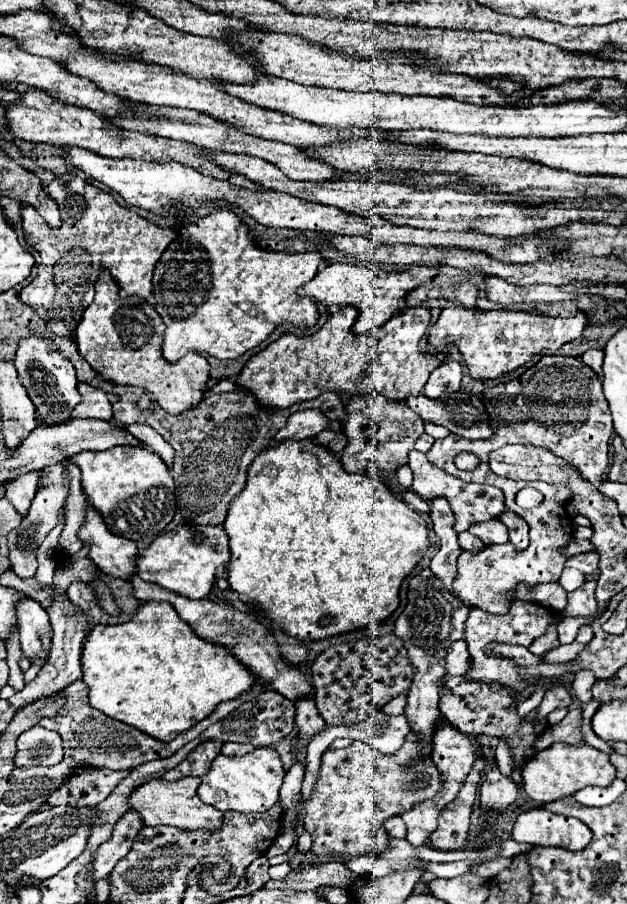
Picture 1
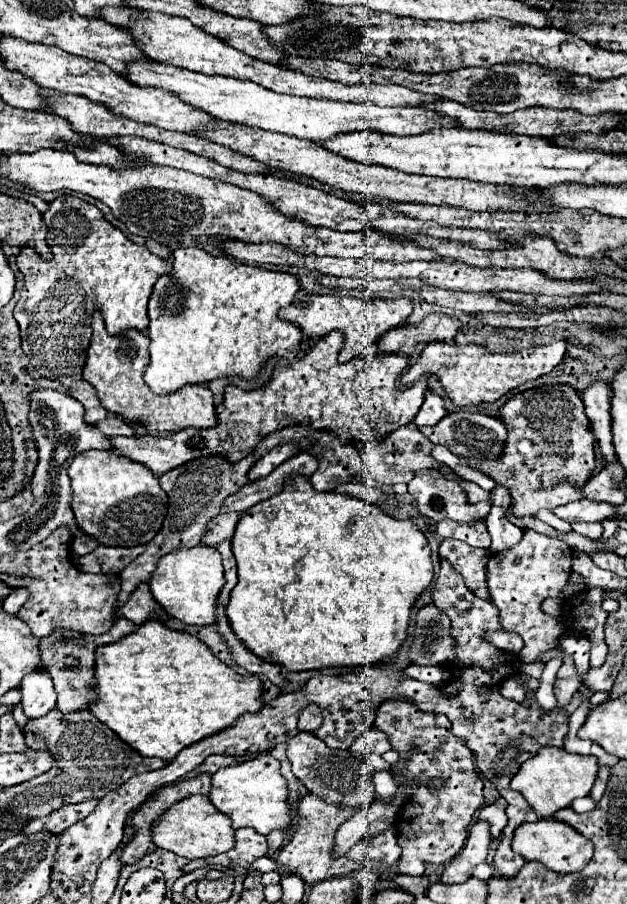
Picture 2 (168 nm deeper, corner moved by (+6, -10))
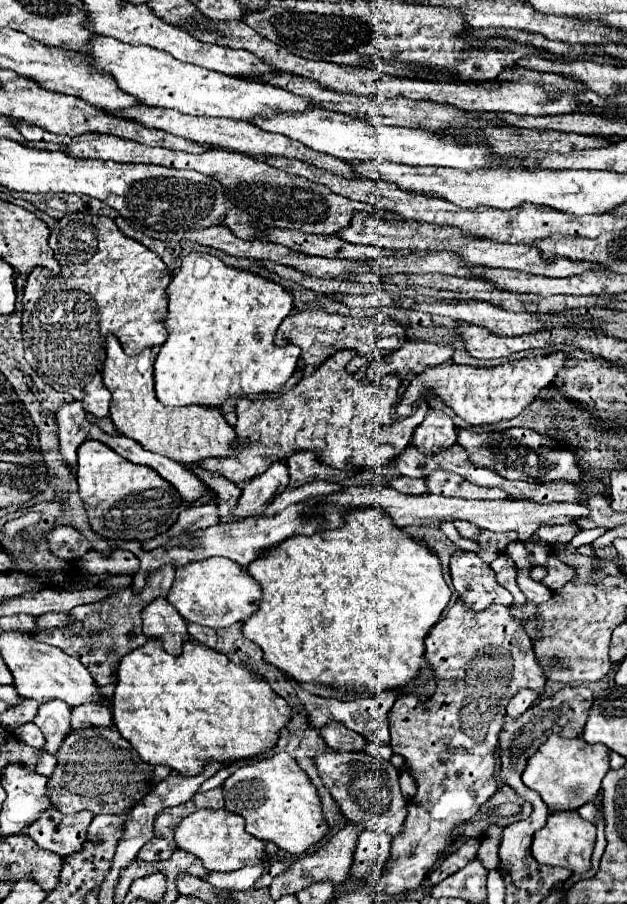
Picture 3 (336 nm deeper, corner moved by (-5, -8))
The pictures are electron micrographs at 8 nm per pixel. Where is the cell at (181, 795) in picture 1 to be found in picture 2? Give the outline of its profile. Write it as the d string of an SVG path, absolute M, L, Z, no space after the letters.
M188 796L160 814L156 826L152 826L152 840L158 848L170 850L184 858L206 858L228 852L234 846L234 830L230 818L218 812L208 796Z

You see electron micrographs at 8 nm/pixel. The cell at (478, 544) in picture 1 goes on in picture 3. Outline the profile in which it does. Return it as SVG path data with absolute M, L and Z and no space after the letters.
M457 550L451 556L451 582L459 598L473 610L485 610L491 604L511 606L511 594L495 582L495 572L475 554Z

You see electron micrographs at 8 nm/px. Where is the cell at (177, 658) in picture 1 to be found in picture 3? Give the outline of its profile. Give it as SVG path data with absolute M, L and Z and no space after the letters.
M147 640L147 644L143 648L133 650L131 654L123 656L121 662L119 662L117 686L115 686L115 694L113 694L113 722L115 722L115 728L121 732L123 738L127 738L127 742L131 742L131 746L135 748L135 752L141 756L143 762L169 766L171 770L175 770L181 776L197 776L197 774L203 772L203 768L209 762L219 762L219 764L227 766L231 762L239 762L239 760L261 760L261 758L265 758L267 752L277 746L279 734L291 722L291 716L293 716L293 712L291 712L289 704L283 698L279 698L263 678L255 678L245 666L233 664L225 654L219 654L219 652L215 652L211 648L205 648L205 646L199 646L195 642L185 642L181 656L169 656L163 650L161 640Z

